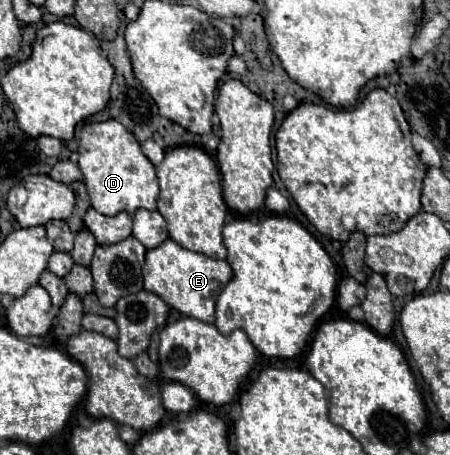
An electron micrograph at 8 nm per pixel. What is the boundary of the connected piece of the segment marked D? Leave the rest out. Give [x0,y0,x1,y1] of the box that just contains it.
[79,119,159,215]

